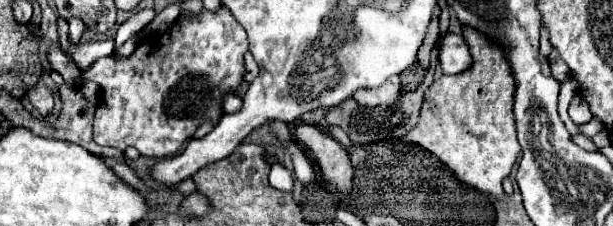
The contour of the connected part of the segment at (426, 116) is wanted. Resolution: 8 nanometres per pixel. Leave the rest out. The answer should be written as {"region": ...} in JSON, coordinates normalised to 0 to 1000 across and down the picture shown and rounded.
{"region":[[[768,119],[755,128],[755,164],[772,243],[768,305],[752,332],[723,332],[706,358],[693,412],[680,562],[654,615],[680,633],[713,686],[752,810],[817,881],[824,863],[817,801],[834,765],[850,668],[837,535],[840,358],[814,208],[801,199]]]}

